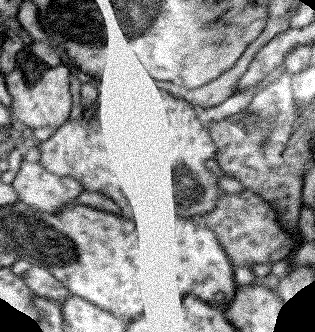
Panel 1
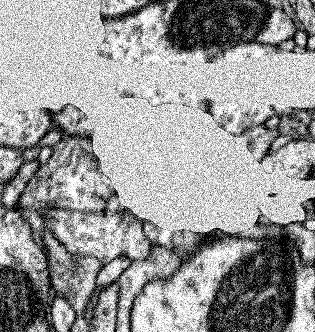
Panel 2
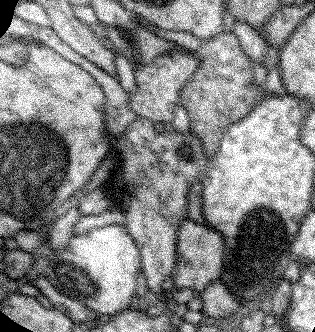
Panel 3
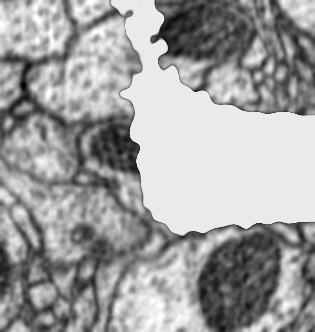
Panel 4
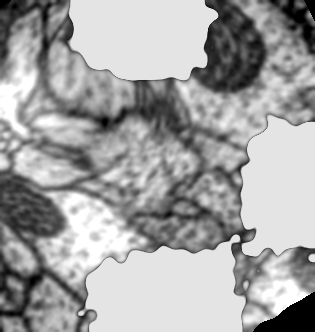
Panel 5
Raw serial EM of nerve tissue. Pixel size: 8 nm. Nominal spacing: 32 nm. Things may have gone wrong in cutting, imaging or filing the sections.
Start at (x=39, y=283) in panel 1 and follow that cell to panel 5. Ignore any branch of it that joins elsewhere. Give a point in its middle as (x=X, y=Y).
(x=18, y=255)

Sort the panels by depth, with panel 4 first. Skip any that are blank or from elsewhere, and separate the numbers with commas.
4, 1, 2, 3, 5

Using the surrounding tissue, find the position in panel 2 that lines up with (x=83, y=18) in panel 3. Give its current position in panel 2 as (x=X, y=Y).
(x=83, y=326)

